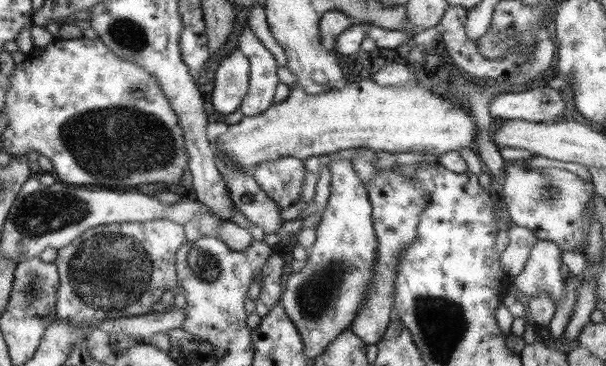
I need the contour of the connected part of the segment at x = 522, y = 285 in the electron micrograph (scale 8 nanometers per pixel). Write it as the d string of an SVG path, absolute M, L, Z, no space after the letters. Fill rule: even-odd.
M538 240L531 250L525 269L517 278L511 280L511 286L530 299L545 292L557 305L565 298L565 281L564 274L561 272L561 263L562 251L557 244L549 240Z

